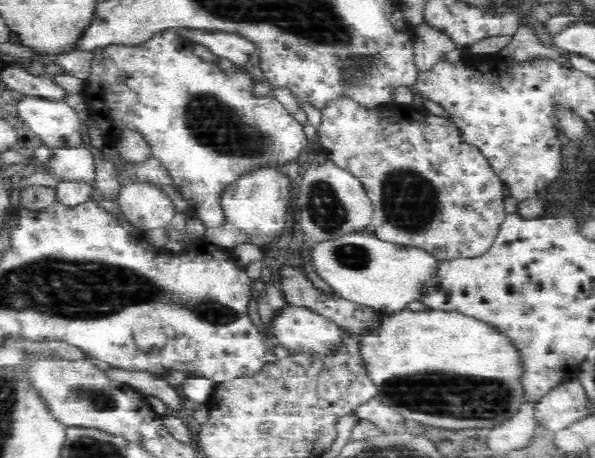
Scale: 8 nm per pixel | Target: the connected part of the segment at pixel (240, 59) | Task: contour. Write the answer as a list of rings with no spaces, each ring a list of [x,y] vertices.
[[[179,28],[177,34],[192,43],[206,46],[215,56],[228,58],[235,65],[245,65],[249,55],[257,52],[254,44],[241,38],[237,33],[225,31],[193,31],[191,28]]]

